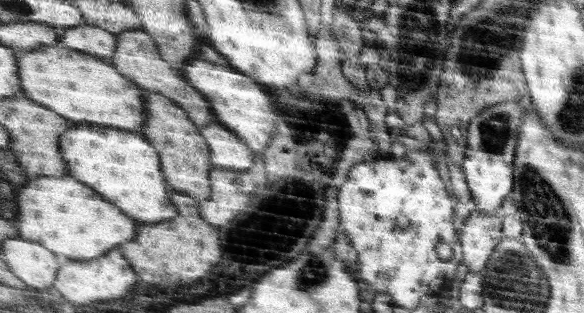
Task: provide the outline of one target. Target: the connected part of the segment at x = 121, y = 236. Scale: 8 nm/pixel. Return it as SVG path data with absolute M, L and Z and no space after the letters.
M39 177L19 189L17 213L21 237L40 242L65 260L85 261L101 258L139 236L140 222L105 199L97 189L87 183L67 177Z

